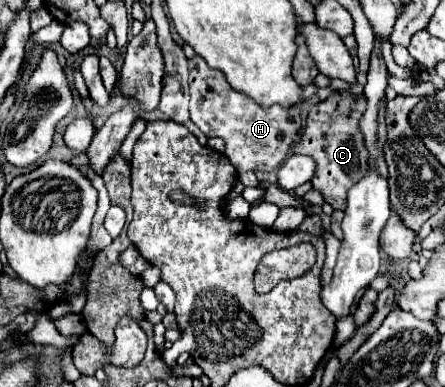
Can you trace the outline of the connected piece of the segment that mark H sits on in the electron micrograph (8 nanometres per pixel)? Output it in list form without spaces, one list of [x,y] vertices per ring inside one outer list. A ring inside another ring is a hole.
[[[198,55],[188,59],[188,69],[190,69],[190,77],[188,77],[188,85],[190,85],[190,119],[198,125],[198,129],[208,137],[220,137],[220,139],[226,141],[226,151],[224,153],[230,159],[230,163],[236,167],[236,171],[240,171],[240,173],[248,171],[248,169],[274,171],[286,159],[286,155],[290,153],[290,147],[298,139],[298,131],[302,129],[300,107],[298,105],[292,105],[292,107],[272,105],[272,107],[264,109],[254,99],[250,99],[246,93],[236,91],[234,87],[230,87],[224,73],[218,71],[218,69],[210,69]]]

